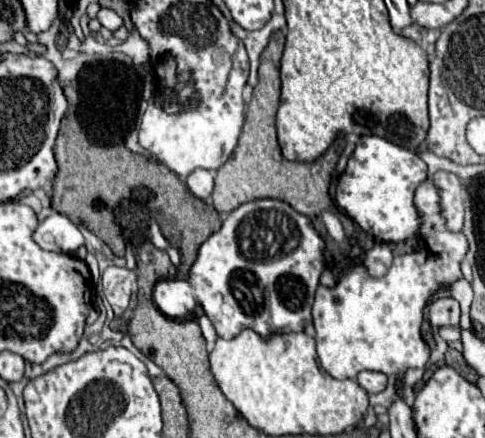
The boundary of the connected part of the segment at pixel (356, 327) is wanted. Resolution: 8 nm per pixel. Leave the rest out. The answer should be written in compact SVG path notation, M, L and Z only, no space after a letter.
M429 176L423 180L415 192L415 206L421 218L419 226L419 246L411 254L395 256L393 266L389 272L381 278L373 278L367 268L363 268L363 262L357 262L349 272L345 280L343 276L337 280L333 288L319 286L313 302L313 326L315 326L315 342L317 342L317 356L327 374L333 378L355 380L359 372L363 370L375 370L383 372L389 378L405 374L409 368L423 368L429 362L429 346L423 340L421 324L423 324L423 310L431 300L431 294L441 288L449 286L463 278L461 262L469 250L467 238L463 232L451 232L445 226L445 218L441 216L441 198L439 188L435 186L433 178Z

